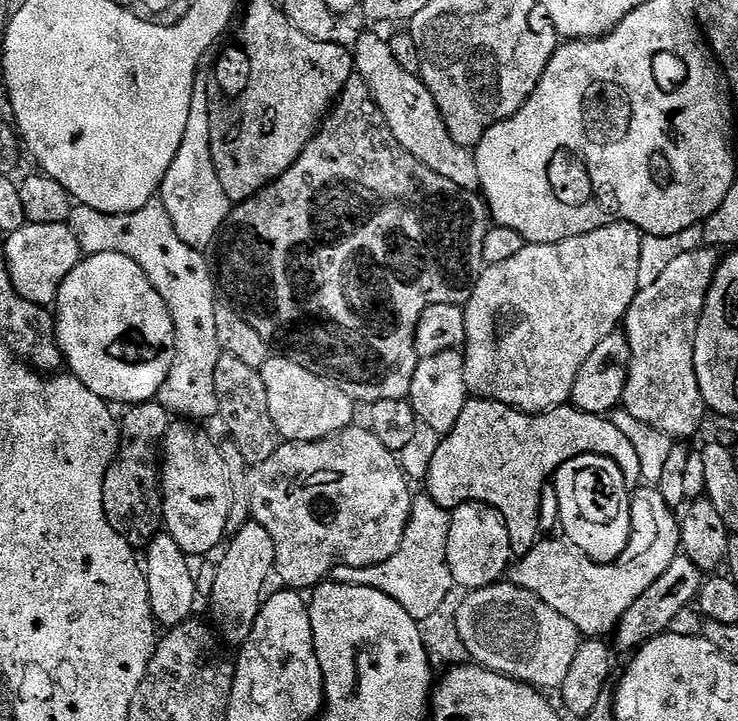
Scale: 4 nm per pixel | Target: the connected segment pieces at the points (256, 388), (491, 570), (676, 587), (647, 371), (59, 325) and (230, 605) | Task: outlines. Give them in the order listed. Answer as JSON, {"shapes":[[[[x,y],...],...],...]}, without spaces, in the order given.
{"shapes":[[[[223,354],[218,358],[218,366],[214,370],[214,394],[218,394],[219,419],[224,419],[226,427],[232,431],[231,439],[242,450],[242,458],[249,466],[266,462],[270,454],[274,454],[281,446],[278,426],[274,426],[274,418],[270,418],[270,406],[266,403],[266,382],[262,382],[259,368],[246,366],[246,362],[233,356]]],[[[460,504],[450,512],[450,534],[446,542],[446,558],[450,566],[453,585],[464,587],[464,590],[473,588],[485,588],[491,584],[499,584],[505,579],[510,565],[514,560],[512,543],[510,542],[510,530],[498,510],[494,510],[490,504]]],[[[676,556],[674,562],[670,562],[670,570],[666,570],[666,574],[662,574],[662,578],[658,578],[658,582],[654,582],[654,586],[650,586],[650,590],[646,590],[646,594],[642,594],[642,598],[638,598],[638,602],[634,602],[634,606],[630,606],[630,610],[626,610],[620,619],[614,633],[617,646],[627,654],[632,654],[647,640],[664,635],[677,613],[681,613],[683,607],[691,605],[699,597],[705,579],[705,573],[694,562],[690,562],[688,556]]],[[[705,246],[698,250],[690,250],[690,254],[681,254],[679,258],[674,258],[674,262],[670,262],[670,267],[659,276],[658,282],[653,282],[651,286],[641,288],[637,292],[634,302],[630,306],[630,310],[624,316],[622,331],[630,342],[630,370],[626,378],[626,390],[624,391],[624,399],[622,401],[623,411],[629,412],[634,418],[638,418],[640,422],[646,422],[646,426],[654,426],[654,430],[662,430],[662,434],[673,438],[688,438],[684,436],[694,435],[699,430],[700,423],[704,420],[704,412],[706,413],[702,390],[698,386],[698,374],[694,370],[694,342],[698,334],[700,319],[704,313],[704,303],[708,297],[710,286],[714,282],[716,267],[720,265],[721,259],[721,253],[711,246]]],[[[107,252],[84,256],[80,265],[70,270],[62,282],[54,305],[56,341],[64,355],[67,371],[76,376],[98,398],[113,405],[147,404],[155,401],[166,382],[176,357],[176,331],[166,302],[154,290],[150,278],[126,254]]],[[[250,522],[227,541],[223,552],[224,557],[216,564],[214,590],[210,597],[212,616],[216,619],[214,628],[225,645],[239,646],[250,638],[250,630],[254,630],[254,622],[258,622],[260,605],[266,596],[264,587],[268,584],[268,575],[271,577],[276,567],[274,542],[266,526]]]]}

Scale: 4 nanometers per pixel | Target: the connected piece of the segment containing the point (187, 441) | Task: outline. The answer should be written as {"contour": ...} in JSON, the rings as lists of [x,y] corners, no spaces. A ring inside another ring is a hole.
{"contour":[[[183,418],[177,419],[169,423],[162,445],[163,527],[190,558],[204,556],[225,543],[226,518],[232,505],[228,492],[230,477],[220,453],[221,445],[215,444],[200,428],[203,427]]]}

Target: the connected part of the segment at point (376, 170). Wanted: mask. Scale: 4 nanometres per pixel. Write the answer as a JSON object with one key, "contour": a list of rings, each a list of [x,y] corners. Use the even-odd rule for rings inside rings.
{"contour":[[[353,74],[334,107],[323,119],[319,131],[304,147],[290,170],[286,170],[262,191],[255,192],[248,200],[239,201],[229,212],[228,221],[224,223],[210,249],[210,263],[219,291],[243,320],[250,322],[250,326],[254,326],[254,330],[258,330],[258,334],[262,334],[267,344],[277,353],[287,356],[298,366],[339,384],[347,396],[362,404],[408,400],[410,382],[414,382],[414,370],[421,362],[420,355],[416,352],[416,327],[422,310],[432,304],[467,304],[486,267],[482,244],[486,242],[490,227],[490,213],[485,201],[476,192],[466,192],[463,188],[454,186],[450,178],[442,178],[442,174],[434,174],[430,166],[418,162],[418,158],[414,158],[414,154],[406,151],[402,142],[394,138],[389,117],[385,109],[383,112],[380,108],[383,107],[370,94],[370,86],[366,86],[359,74]]]}

